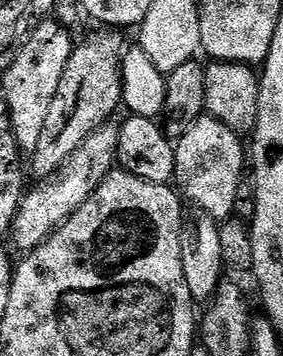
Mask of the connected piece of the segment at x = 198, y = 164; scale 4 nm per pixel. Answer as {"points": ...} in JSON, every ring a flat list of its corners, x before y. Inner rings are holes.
{"points":[[203,115,200,119,196,119,196,123,192,123,190,130,184,131,184,135,174,147,176,167,174,168,173,184,176,186,177,192,193,208,202,209,219,223,233,218,236,213,234,208,238,205,238,188,242,185,242,172,245,169,247,172,248,169,248,149,247,146,246,149,242,146,242,141,243,138,236,131,232,131,232,127,224,127,224,123,220,123,220,119]]}

